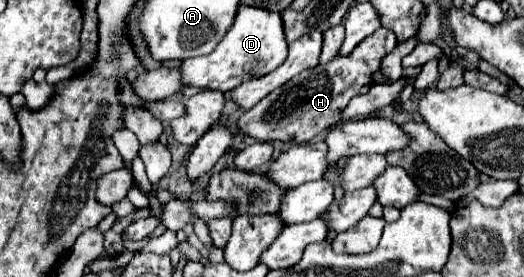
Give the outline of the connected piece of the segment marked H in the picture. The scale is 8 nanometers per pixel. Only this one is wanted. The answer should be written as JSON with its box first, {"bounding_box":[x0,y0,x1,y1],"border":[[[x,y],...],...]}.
{"bounding_box":[234,29,398,143],"border":[[[378,29],[370,37],[366,37],[350,55],[334,57],[332,61],[318,65],[314,69],[306,69],[270,95],[266,95],[260,103],[256,103],[250,111],[236,119],[234,131],[254,137],[256,141],[284,141],[284,143],[308,143],[324,129],[336,125],[342,117],[348,101],[360,93],[370,89],[372,75],[380,69],[382,57],[388,55],[398,45],[396,35],[392,31]]]}

